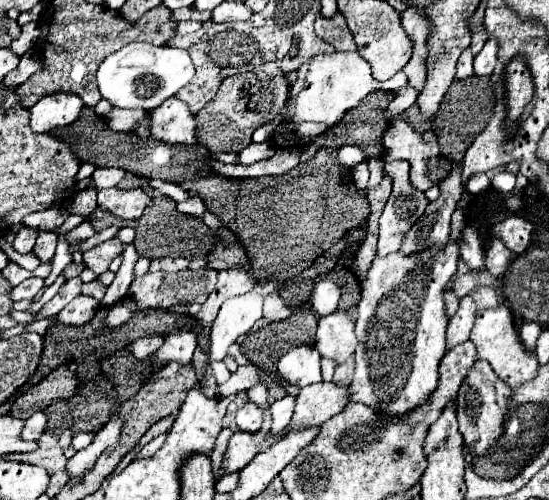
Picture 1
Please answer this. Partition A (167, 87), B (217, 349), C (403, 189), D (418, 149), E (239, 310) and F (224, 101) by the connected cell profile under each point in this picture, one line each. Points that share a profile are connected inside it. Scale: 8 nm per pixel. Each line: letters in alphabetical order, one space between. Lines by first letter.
A
B E
C
D
F

